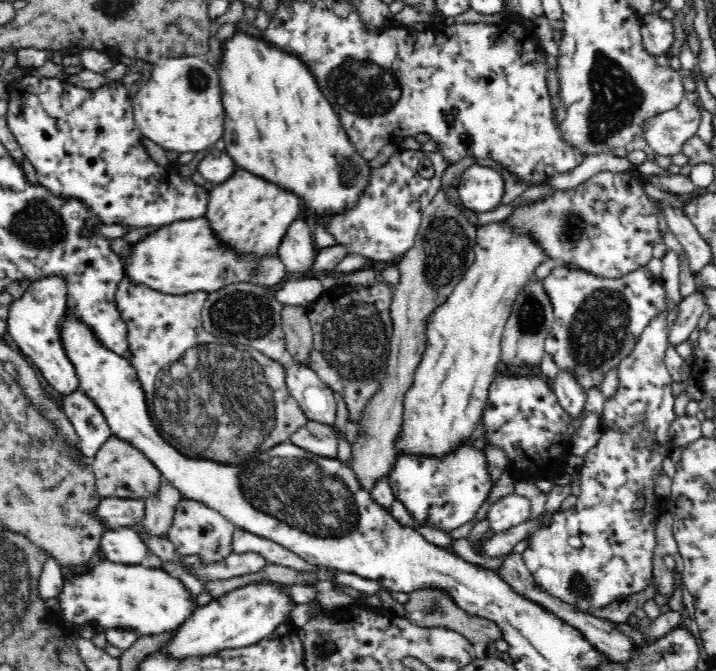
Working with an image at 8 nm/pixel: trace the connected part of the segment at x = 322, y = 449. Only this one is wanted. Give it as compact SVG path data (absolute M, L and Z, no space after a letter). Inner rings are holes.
M308 420L291 434L290 441L322 458L337 459L336 430L330 425Z

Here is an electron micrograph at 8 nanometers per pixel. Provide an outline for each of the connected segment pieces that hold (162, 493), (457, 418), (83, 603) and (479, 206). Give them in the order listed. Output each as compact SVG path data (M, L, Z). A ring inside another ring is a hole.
M163 480L160 488L147 499L144 499L144 514L140 525L144 533L150 536L168 538L170 525L174 518L176 504L183 498L172 483Z
M508 218L480 226L476 232L475 262L466 269L446 302L430 316L427 345L415 370L413 387L404 397L402 430L395 446L397 454L402 454L403 450L416 456L444 456L456 450L462 440L470 438L481 420L496 366L500 366L501 338L515 298L528 281L536 278L536 269L548 260L540 243L528 233L518 233L518 229L508 223Z
M101 560L85 574L72 576L65 580L62 592L57 597L60 603L60 614L63 620L74 625L98 625L104 629L130 629L138 633L138 637L164 634L176 631L179 626L200 608L195 601L196 596L186 588L180 579L168 575L166 570L137 565L121 565L108 560Z
M474 163L462 172L457 186L460 201L474 213L494 211L504 194L501 173L492 167Z

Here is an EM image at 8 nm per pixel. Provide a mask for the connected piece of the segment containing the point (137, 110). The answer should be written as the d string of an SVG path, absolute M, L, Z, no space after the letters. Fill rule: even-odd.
M204 56L167 58L151 65L149 76L133 96L131 108L145 138L178 154L210 148L224 132L218 73Z

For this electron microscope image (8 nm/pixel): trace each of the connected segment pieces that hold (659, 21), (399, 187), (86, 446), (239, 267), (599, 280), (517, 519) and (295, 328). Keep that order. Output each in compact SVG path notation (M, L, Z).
M658 11L648 12L648 14L641 15L641 35L643 38L643 45L645 49L651 54L666 54L668 49L674 44L676 40L673 23L661 17Z
M411 149L398 150L390 160L368 174L368 186L356 205L336 215L324 216L320 225L350 254L368 257L372 262L392 261L403 256L418 234L424 210L440 190L440 178L448 167L438 152L422 154Z
M80 388L70 392L70 394L60 394L60 396L60 409L68 417L68 421L72 423L72 427L76 431L78 449L84 456L93 457L100 450L100 446L113 435L105 416L95 403L90 403L88 396Z
M205 217L182 220L174 222L172 225L165 225L160 227L154 234L144 236L144 239L138 244L133 244L134 254L130 254L130 258L124 260L125 275L131 278L135 284L145 284L158 292L164 294L183 295L188 293L195 293L198 291L206 294L220 290L222 286L228 284L248 283L264 288L275 287L279 288L285 281L286 267L278 254L268 255L266 258L258 257L256 254L234 254L232 247L222 246L222 240L218 242L218 238L214 238L210 221Z
M564 265L545 273L545 278L540 280L540 283L552 303L555 317L551 332L545 340L545 352L554 360L560 371L574 375L576 383L586 394L594 387L600 388L606 373L609 370L617 370L620 361L629 356L654 314L660 314L660 310L670 311L674 308L672 299L666 297L663 283L646 266L632 270L622 278L608 279Z
M513 492L489 507L487 516L489 528L496 533L503 533L530 518L530 501L527 497Z
M285 306L281 313L285 347L294 363L308 367L313 349L313 331L308 319L308 311L302 307Z

